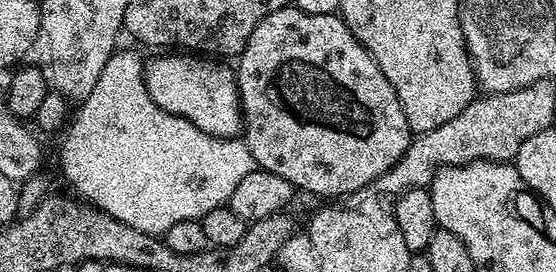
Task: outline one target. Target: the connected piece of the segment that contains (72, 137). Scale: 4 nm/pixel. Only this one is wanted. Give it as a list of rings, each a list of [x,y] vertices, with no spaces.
[[[123,49],[117,50],[110,57],[110,61],[106,61],[106,69],[98,77],[98,85],[94,85],[90,97],[86,97],[83,103],[75,108],[74,114],[63,132],[65,135],[64,144],[60,147],[60,167],[64,170],[69,185],[77,191],[75,194],[81,200],[87,201],[91,206],[97,207],[99,211],[104,211],[110,217],[122,221],[122,225],[130,225],[130,229],[142,229],[142,233],[160,237],[163,236],[166,229],[170,229],[170,225],[178,225],[178,221],[200,220],[203,215],[210,213],[210,209],[225,206],[231,200],[234,189],[238,187],[242,177],[246,177],[246,173],[257,170],[257,165],[252,160],[250,149],[245,145],[243,138],[219,139],[217,135],[202,133],[202,129],[198,129],[198,125],[194,125],[174,113],[166,113],[166,109],[159,107],[150,97],[148,86],[144,83],[145,66],[145,60],[140,60],[138,52],[123,51]]]

